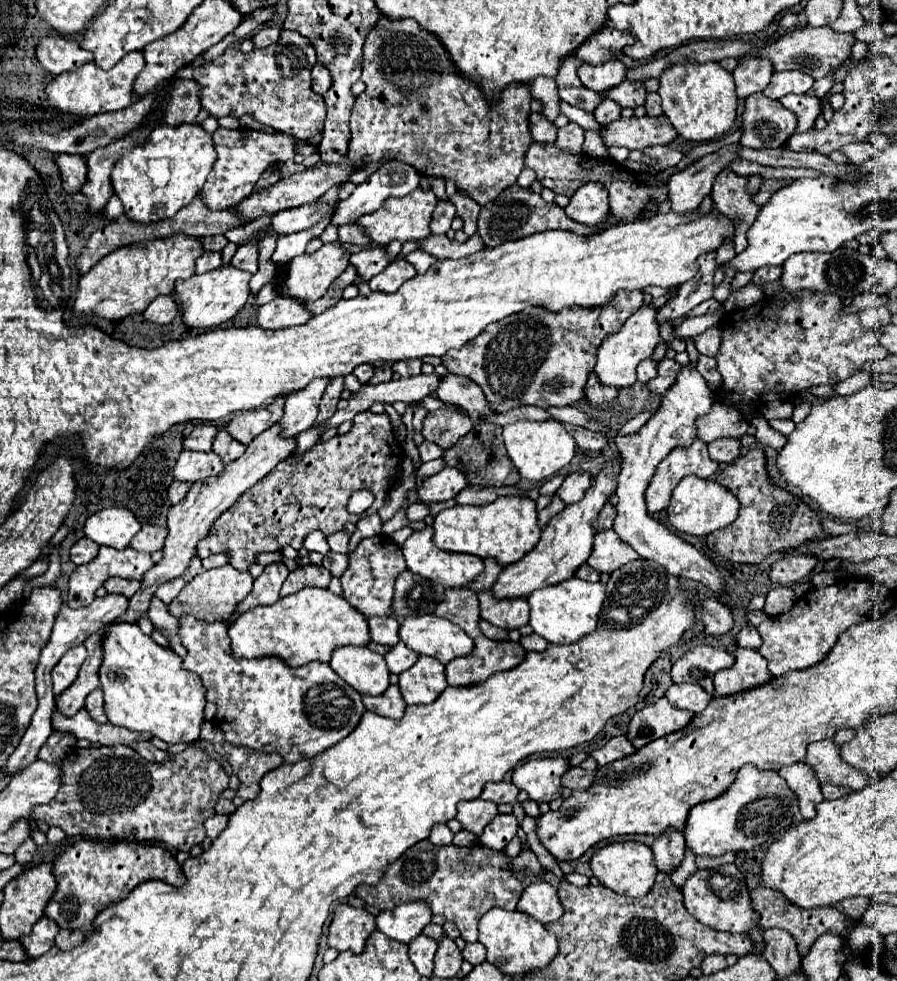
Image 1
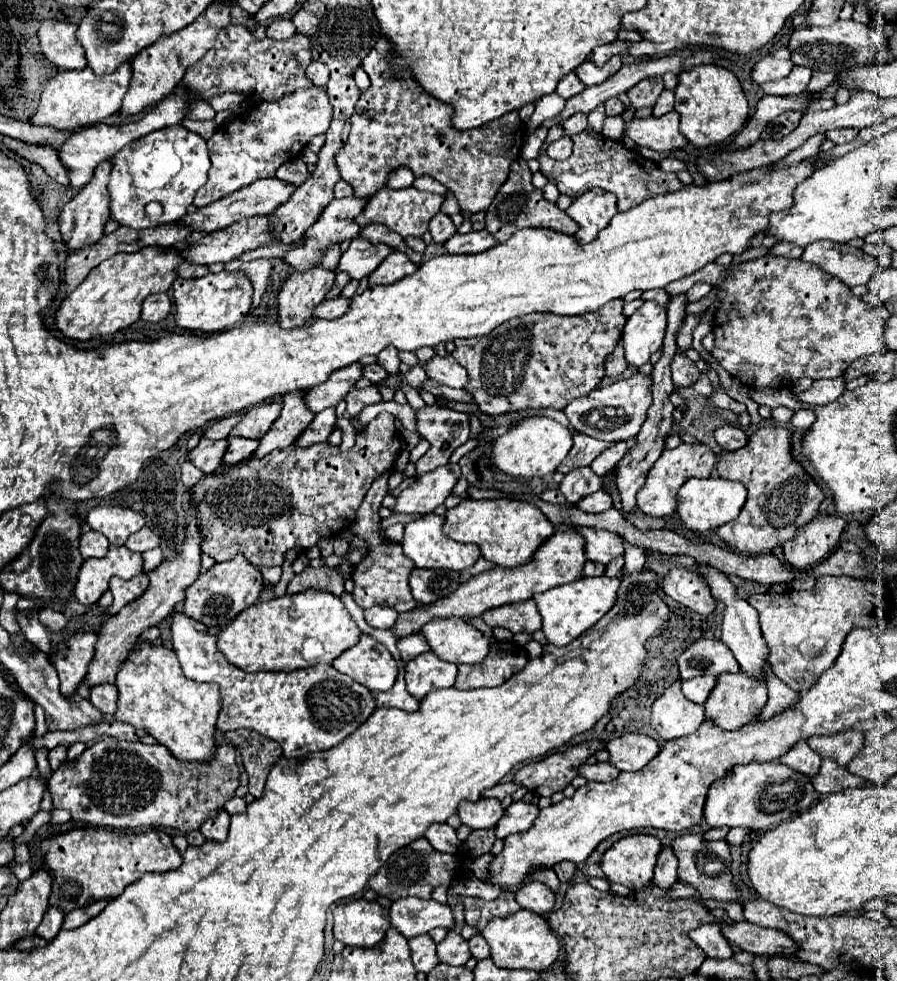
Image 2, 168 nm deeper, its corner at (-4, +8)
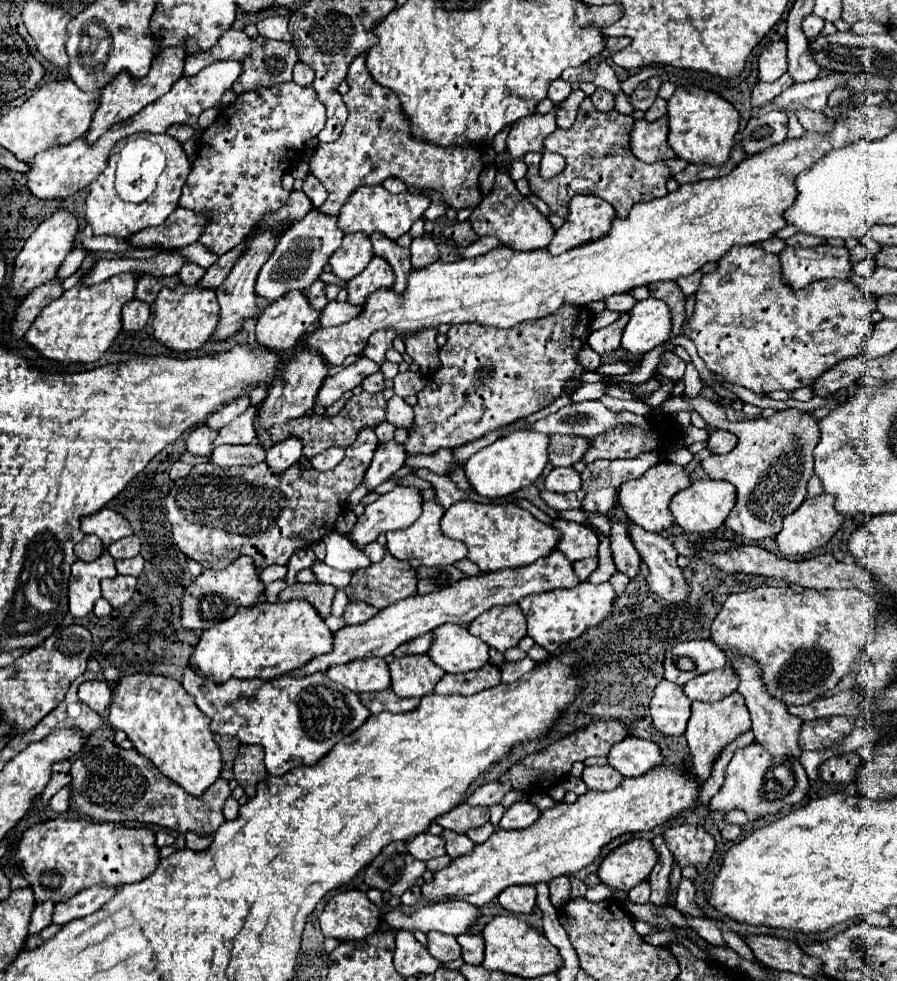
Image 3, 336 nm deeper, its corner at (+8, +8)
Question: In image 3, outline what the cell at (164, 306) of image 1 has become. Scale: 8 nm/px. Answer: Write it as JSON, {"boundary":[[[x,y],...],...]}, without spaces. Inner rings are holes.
{"boundary":[[[132,299],[122,307],[122,329],[124,331],[142,329],[146,325],[148,317],[150,317],[150,305],[144,301]]]}

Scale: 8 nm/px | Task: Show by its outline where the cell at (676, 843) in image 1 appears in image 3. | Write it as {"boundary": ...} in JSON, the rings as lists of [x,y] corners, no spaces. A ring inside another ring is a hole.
{"boundary":[[[642,881],[640,885],[636,885],[634,889],[628,891],[628,901],[632,901],[632,903],[648,903],[648,897],[650,897],[650,883],[648,881]]]}

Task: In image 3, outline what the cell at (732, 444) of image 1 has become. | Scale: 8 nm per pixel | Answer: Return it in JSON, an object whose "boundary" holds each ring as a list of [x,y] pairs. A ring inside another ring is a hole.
{"boundary":[[[716,429],[716,431],[710,435],[710,439],[708,439],[708,449],[710,449],[712,453],[728,453],[728,451],[732,451],[732,449],[736,447],[736,443],[738,443],[738,439],[736,439],[734,433]]]}

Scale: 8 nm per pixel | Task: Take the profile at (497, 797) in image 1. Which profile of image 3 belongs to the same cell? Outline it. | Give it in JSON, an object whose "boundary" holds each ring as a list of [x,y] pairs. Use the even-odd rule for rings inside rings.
{"boundary":[[[494,781],[494,783],[484,783],[480,785],[470,797],[468,797],[468,805],[484,805],[484,807],[492,807],[492,805],[498,805],[502,801],[502,797],[510,791],[510,783],[500,783],[500,781]]]}

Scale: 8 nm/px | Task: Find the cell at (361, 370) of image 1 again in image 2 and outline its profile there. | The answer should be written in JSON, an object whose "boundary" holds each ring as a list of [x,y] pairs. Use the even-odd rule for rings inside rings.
{"boundary":[[[372,363],[372,365],[364,365],[364,373],[362,377],[370,379],[372,383],[380,383],[384,377],[386,377],[386,371],[378,365],[378,363]]]}

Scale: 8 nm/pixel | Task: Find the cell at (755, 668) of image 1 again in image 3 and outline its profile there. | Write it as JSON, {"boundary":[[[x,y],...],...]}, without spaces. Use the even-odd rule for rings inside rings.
{"boundary":[[[732,693],[730,697],[726,697],[718,703],[694,701],[692,703],[692,717],[688,721],[688,729],[686,729],[684,737],[686,737],[690,753],[692,753],[692,763],[694,763],[696,777],[706,781],[712,773],[714,761],[726,749],[726,745],[730,745],[742,733],[750,731],[750,727],[752,727],[750,713],[748,713],[748,707],[744,705],[744,697],[740,697],[740,693]]]}

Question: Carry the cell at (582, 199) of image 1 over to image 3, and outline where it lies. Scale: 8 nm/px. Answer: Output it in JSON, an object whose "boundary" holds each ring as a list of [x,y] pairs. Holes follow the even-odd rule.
{"boundary":[[[578,195],[570,201],[570,215],[566,223],[556,231],[554,239],[546,247],[552,255],[562,255],[584,243],[602,239],[608,235],[616,213],[610,203],[596,195]]]}

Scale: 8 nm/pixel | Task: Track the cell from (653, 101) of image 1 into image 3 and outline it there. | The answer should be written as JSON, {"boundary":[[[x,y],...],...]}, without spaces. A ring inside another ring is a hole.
{"boundary":[[[658,97],[656,101],[654,101],[654,105],[646,111],[646,119],[648,121],[656,121],[656,119],[660,119],[660,117],[664,117],[666,115],[666,101],[662,99],[662,97]]]}

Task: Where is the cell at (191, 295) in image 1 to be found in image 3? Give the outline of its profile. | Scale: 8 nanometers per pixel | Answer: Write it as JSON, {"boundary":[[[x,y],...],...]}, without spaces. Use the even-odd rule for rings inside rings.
{"boundary":[[[178,285],[176,289],[162,289],[154,301],[154,337],[166,349],[176,353],[188,353],[200,349],[212,331],[218,325],[218,301],[212,289],[200,289],[198,285],[186,287]]]}

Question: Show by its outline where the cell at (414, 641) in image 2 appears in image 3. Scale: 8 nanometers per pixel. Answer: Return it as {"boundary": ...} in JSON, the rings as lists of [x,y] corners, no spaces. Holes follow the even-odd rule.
{"boundary":[[[428,633],[428,635],[420,635],[420,637],[412,639],[412,641],[408,641],[408,651],[406,651],[406,653],[428,653],[432,641],[434,641],[432,633]]]}

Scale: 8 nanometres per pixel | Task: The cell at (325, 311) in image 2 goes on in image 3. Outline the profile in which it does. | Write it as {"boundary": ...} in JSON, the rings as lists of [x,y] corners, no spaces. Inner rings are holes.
{"boundary":[[[330,301],[322,313],[320,313],[320,325],[322,327],[336,327],[342,323],[348,323],[352,319],[356,319],[362,313],[364,307],[356,307],[350,303],[338,303],[338,301]]]}

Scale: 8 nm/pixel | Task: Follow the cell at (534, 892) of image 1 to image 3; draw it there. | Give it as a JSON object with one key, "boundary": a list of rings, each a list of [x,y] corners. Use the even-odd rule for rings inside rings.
{"boundary":[[[512,885],[498,895],[498,903],[516,915],[528,915],[536,905],[536,889],[532,885]]]}

